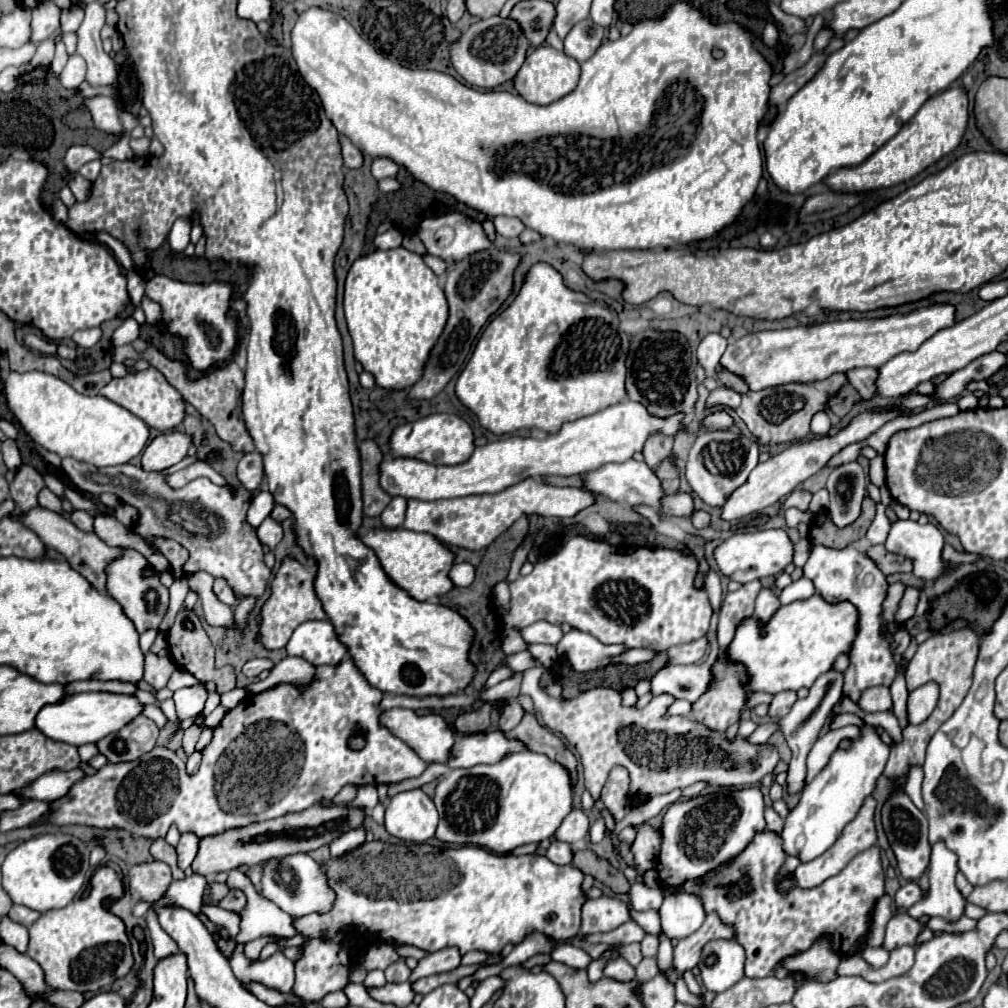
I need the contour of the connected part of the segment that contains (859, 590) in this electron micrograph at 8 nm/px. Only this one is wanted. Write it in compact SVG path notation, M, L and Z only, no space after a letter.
M813 546L809 560L803 566L803 574L813 580L815 590L827 600L827 602L841 602L849 600L859 610L859 632L853 642L853 650L849 652L851 664L843 672L845 674L845 686L843 694L853 700L855 704L861 698L861 692L871 686L889 686L895 678L897 664L893 660L893 654L889 654L889 634L881 630L881 594L885 594L885 574L865 558L863 552L859 552L853 546L847 546L845 550L829 550L825 546Z

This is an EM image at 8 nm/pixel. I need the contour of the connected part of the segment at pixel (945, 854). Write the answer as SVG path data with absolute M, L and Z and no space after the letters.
M935 842L929 864L929 882L931 882L929 896L925 900L915 902L907 910L907 914L915 920L921 914L941 916L945 920L957 920L959 916L963 916L965 898L955 886L957 872L959 872L957 854L949 850L943 842Z

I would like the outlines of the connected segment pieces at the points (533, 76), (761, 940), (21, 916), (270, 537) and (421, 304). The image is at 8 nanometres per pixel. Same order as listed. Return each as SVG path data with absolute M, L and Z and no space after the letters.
M545 44L537 46L535 50L531 50L527 54L523 66L519 68L519 72L513 78L515 90L527 102L539 104L539 106L545 106L549 102L555 102L557 98L563 98L565 94L569 94L569 90L573 90L573 86L577 86L577 82L579 82L579 62Z
M761 832L729 866L721 866L721 870L703 878L703 886L685 882L681 890L663 888L663 894L695 894L701 898L705 912L717 912L723 922L733 926L737 930L737 942L747 952L747 978L771 976L781 958L807 950L821 934L833 936L833 950L837 950L839 956L855 954L861 938L869 934L875 902L883 896L885 872L881 866L881 848L871 846L859 852L837 876L825 880L817 888L793 888L787 894L777 894L775 876L785 858L781 836Z
M13 906L7 914L13 922L19 922L19 924L25 924L25 926L31 926L41 914L35 912L35 910L29 910L27 906Z
M265 518L263 524L257 528L257 538L261 544L265 544L273 550L279 544L279 540L283 538L283 530L277 522L273 522L273 518Z
M403 246L375 250L373 254L361 256L353 262L345 280L343 308L355 348L355 358L367 372L375 376L377 386L391 390L409 388L413 382L417 382L417 378L421 378L421 366L425 366L425 358L429 356L429 350L435 346L447 322L447 300L439 276L423 262L419 254L409 252Z

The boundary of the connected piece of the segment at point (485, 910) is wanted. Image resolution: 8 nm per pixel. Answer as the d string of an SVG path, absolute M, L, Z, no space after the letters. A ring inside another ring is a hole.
M373 840L373 842L363 842L361 846L357 846L355 850L343 854L341 858L329 858L323 862L325 866L325 874L327 874L327 882L329 882L329 888L335 892L335 902L333 902L333 908L327 912L327 914L307 914L303 918L297 918L293 920L293 926L295 930L305 936L305 942L303 942L303 954L301 958L295 962L295 986L293 986L293 994L301 1000L301 1002L321 1002L325 994L329 992L337 992L337 990L343 990L347 984L349 984L349 970L355 966L357 962L357 956L359 956L359 950L361 946L365 944L365 934L377 938L379 942L387 942L387 944L395 944L395 946L415 946L415 948L421 948L425 950L427 954L433 954L437 950L443 950L443 948L459 948L461 954L469 952L469 950L481 950L481 952L487 952L487 954L493 954L497 950L503 950L503 946L507 944L517 944L521 942L529 932L537 930L537 932L543 932L545 936L549 938L555 938L555 940L569 940L577 934L579 930L579 910L581 910L581 902L585 902L585 896L581 892L581 882L583 882L583 874L581 870L577 870L573 864L569 866L559 866L559 864L553 864L551 860L547 860L545 856L539 856L539 854L527 854L527 856L515 856L515 854L505 854L505 856L499 856L499 854L493 854L489 850L483 850L479 846L461 846L461 848L437 848L437 846L431 846L431 844L387 844L387 842L379 842L379 840ZM345 926L353 926L353 932L347 934Z

